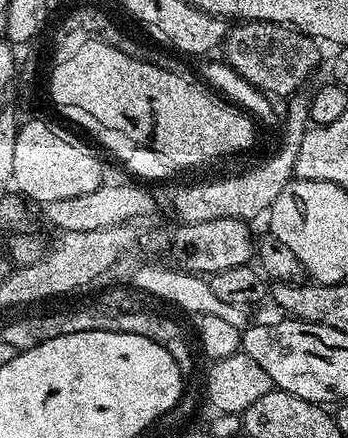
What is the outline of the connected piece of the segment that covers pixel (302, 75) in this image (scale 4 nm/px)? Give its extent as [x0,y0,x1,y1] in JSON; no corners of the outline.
[219,21,321,97]

